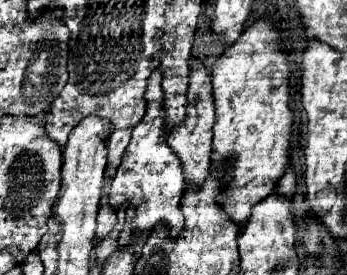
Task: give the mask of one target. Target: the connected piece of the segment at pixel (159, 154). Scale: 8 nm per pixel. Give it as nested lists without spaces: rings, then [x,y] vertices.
[[[156,68],[148,78],[146,114],[132,130],[132,140],[122,156],[122,162],[116,170],[108,196],[112,208],[120,208],[124,202],[128,202],[128,206],[144,210],[132,219],[130,223],[132,233],[146,232],[152,230],[156,224],[166,224],[174,232],[172,236],[176,236],[176,232],[184,224],[184,216],[178,204],[184,194],[184,172],[180,158],[166,142],[168,132],[164,130],[166,128],[164,122],[166,122],[166,110],[164,110],[164,92],[162,92],[162,72],[160,68]]]

